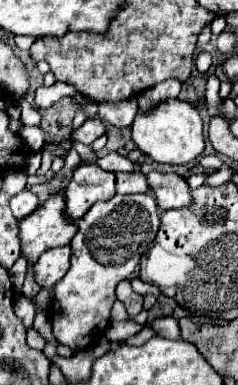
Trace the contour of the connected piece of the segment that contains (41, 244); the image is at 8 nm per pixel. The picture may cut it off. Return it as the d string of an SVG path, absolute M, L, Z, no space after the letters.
M53 193L19 223L21 253L27 261L37 261L43 251L67 245L73 233L77 233L77 223L65 213L65 193Z

